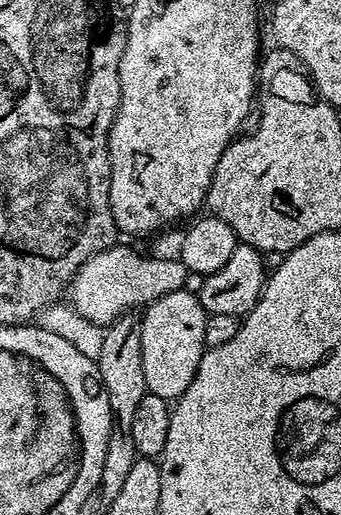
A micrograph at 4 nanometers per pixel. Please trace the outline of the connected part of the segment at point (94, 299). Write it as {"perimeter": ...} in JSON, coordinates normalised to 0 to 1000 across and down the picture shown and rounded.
{"perimeter":[[[340,474],[243,509],[196,561],[196,583],[202,575],[240,623],[317,633],[364,610],[402,602],[390,598],[428,596],[484,569],[528,565],[545,553],[545,540],[554,540],[551,520],[525,501],[443,501]]]}

